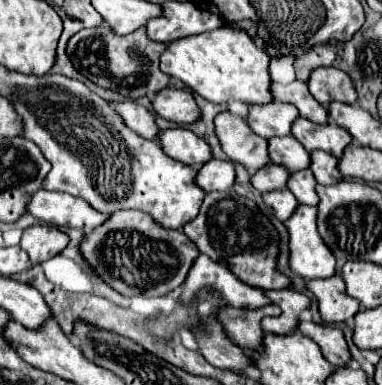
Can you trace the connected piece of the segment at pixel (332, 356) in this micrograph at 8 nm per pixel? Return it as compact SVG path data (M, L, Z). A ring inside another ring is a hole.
M298 322L298 330L312 338L320 350L322 350L322 356L332 364L332 366L344 366L348 364L350 360L350 352L348 352L348 344L344 340L344 334L342 330L338 328L330 328L330 326L322 326L322 324L316 324L316 322Z

